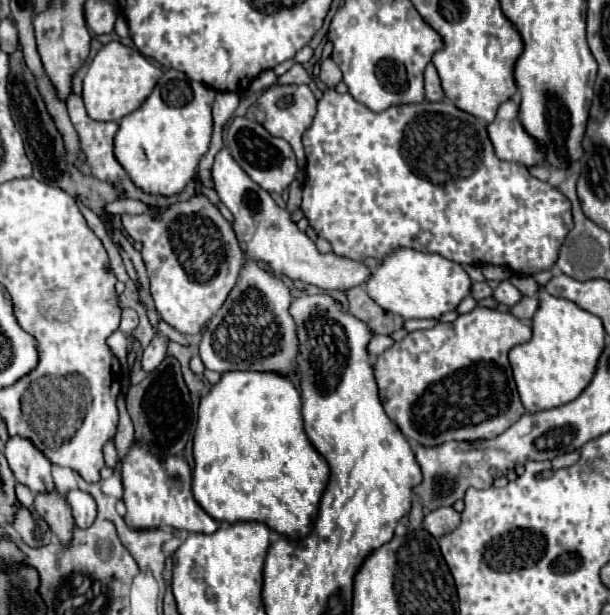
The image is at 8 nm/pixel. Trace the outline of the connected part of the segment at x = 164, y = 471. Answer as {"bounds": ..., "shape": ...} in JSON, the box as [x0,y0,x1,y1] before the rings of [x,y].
{"bounds":[122,446,220,534],"shape":[[[132,446],[126,458],[122,460],[122,484],[124,484],[124,504],[126,504],[126,522],[132,528],[158,528],[162,524],[188,530],[212,534],[220,528],[220,522],[208,516],[192,496],[190,488],[190,468],[184,458],[166,458],[160,462],[150,456],[144,446]]]}

